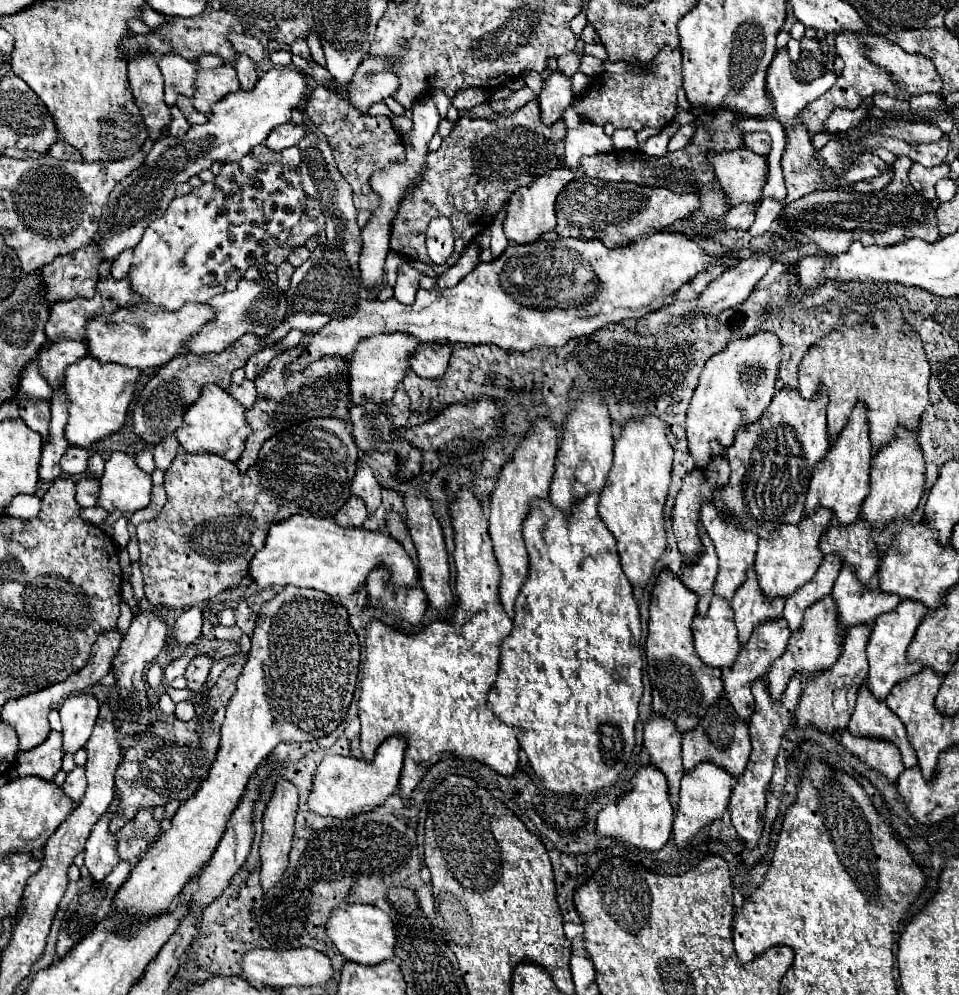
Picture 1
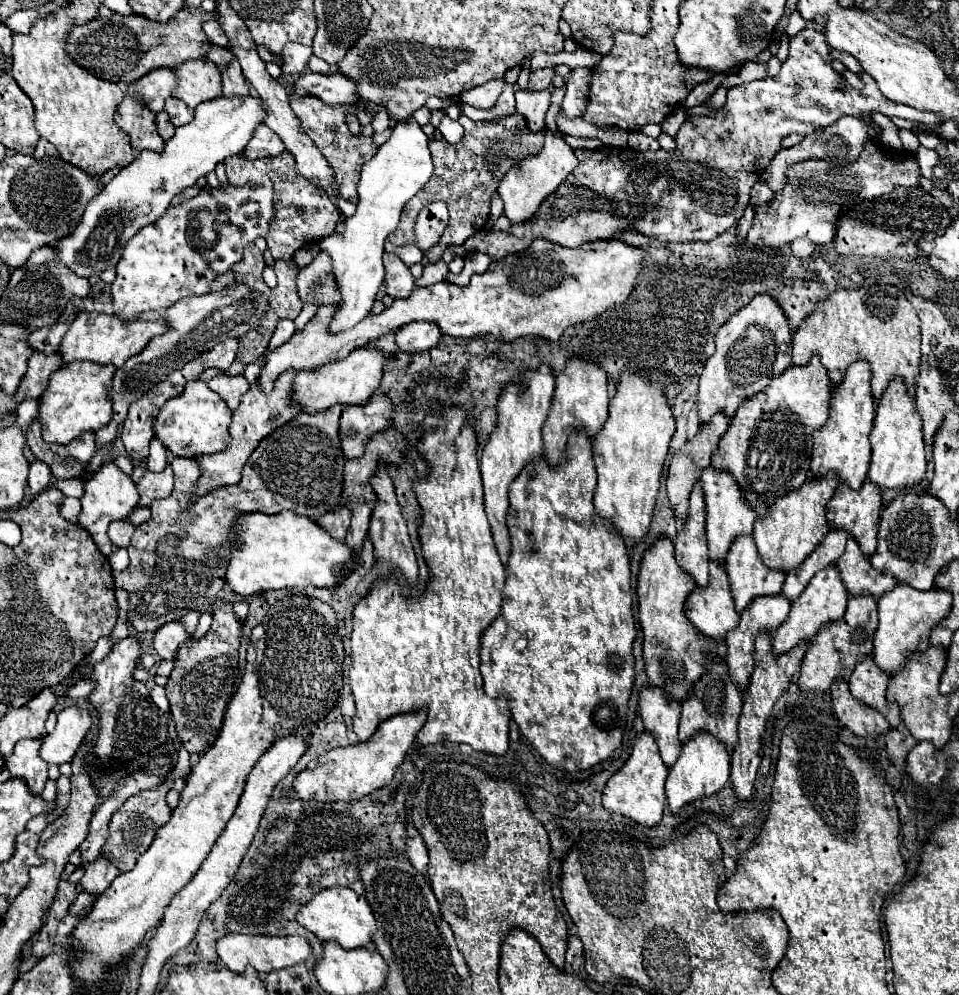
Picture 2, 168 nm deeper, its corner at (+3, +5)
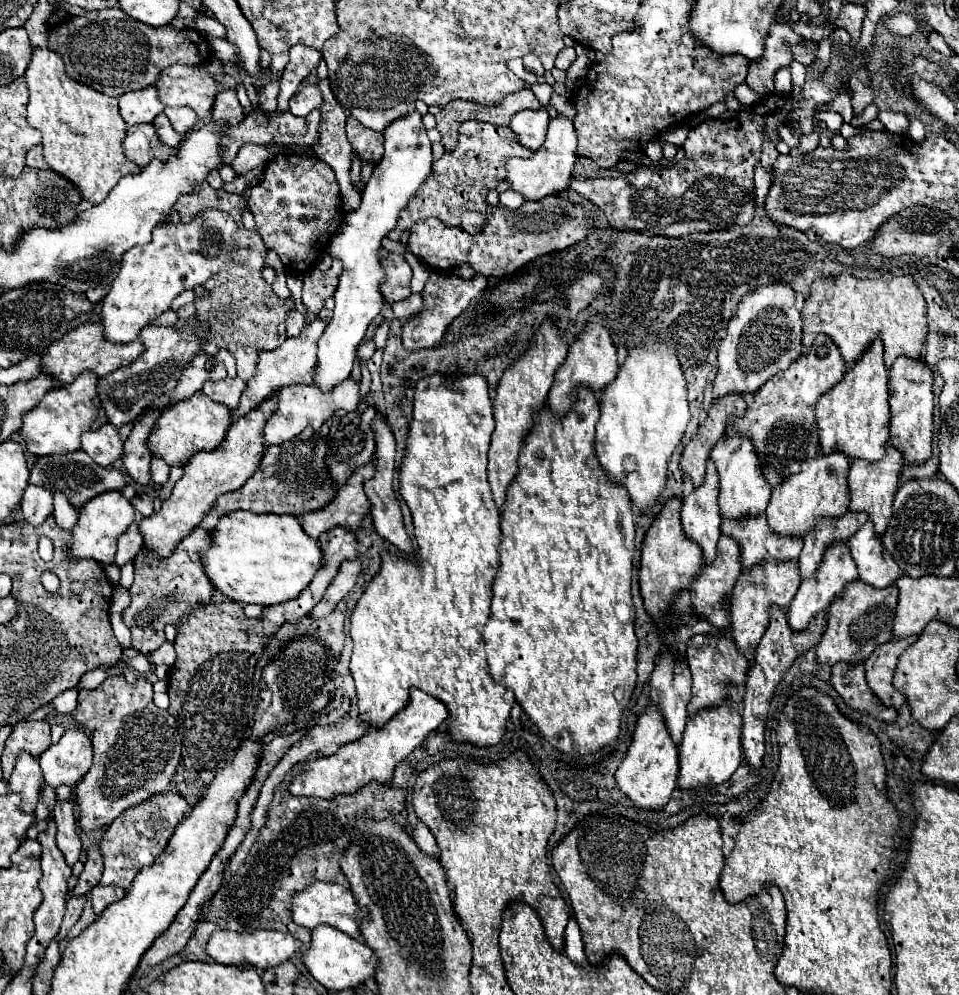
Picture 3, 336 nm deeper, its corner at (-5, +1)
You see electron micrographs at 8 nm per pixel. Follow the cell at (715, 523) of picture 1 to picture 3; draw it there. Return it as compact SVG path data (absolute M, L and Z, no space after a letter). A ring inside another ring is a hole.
M735 434L733 438L721 436L719 442L711 450L711 458L717 466L719 472L719 508L723 518L745 518L751 514L765 512L767 502L771 498L771 486L767 484L763 470L761 470L761 460L757 456L757 450L753 442L741 434Z

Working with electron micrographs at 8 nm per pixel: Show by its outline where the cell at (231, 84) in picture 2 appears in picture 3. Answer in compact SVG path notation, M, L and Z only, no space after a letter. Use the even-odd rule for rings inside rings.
M221 90L217 96L215 96L215 102L213 102L213 110L211 110L211 116L215 122L227 122L231 126L237 126L245 116L243 116L243 108L237 100L237 94L235 90Z

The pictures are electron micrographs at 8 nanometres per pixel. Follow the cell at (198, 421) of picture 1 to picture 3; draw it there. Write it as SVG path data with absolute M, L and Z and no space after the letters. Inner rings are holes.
M197 392L191 398L181 400L161 412L153 432L147 438L147 448L153 456L169 462L169 466L185 466L185 462L189 462L197 450L213 450L225 436L227 426L231 426L231 410L213 402L203 392Z

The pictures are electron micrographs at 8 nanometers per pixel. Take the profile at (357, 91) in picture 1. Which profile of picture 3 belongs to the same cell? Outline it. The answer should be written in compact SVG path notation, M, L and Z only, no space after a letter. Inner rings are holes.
M315 84L305 86L303 90L299 90L291 100L289 100L289 112L295 116L305 116L311 110L319 108L323 102L321 98L321 90Z

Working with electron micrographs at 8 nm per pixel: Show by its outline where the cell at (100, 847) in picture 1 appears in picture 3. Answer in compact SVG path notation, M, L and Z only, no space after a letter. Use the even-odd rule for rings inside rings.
M95 886L91 890L91 902L93 902L95 914L101 914L109 904L121 900L123 896L125 896L125 890L117 886Z

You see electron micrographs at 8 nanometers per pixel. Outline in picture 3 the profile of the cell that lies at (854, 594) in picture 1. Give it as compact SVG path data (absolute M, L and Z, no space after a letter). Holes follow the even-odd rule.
M867 520L853 538L849 538L851 556L859 568L859 578L875 588L885 588L903 576L895 560L885 552L881 538L873 530L873 522Z

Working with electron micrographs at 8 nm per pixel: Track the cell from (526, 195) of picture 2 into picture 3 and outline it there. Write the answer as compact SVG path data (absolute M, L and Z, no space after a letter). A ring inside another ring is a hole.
M557 114L549 120L549 130L543 146L533 152L529 158L511 158L507 162L507 180L511 182L511 188L525 196L525 200L541 200L551 194L559 194L561 190L567 190L571 184L573 166L577 162L577 134L573 128L573 122L565 114Z

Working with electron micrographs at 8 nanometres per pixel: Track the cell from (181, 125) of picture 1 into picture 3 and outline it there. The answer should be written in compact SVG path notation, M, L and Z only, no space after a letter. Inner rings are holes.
M161 112L155 120L153 120L153 126L155 126L155 132L157 132L157 138L163 142L163 144L167 144L167 146L173 146L173 148L177 148L179 144L181 144L181 136L173 130L173 126L171 126L171 122L169 122L169 118Z

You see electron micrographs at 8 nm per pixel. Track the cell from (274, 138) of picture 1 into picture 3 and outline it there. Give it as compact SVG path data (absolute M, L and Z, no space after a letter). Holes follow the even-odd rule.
M245 144L241 146L241 150L237 152L235 160L233 160L233 170L237 174L247 174L249 170L265 164L273 154L267 150L267 146L259 146L259 144Z

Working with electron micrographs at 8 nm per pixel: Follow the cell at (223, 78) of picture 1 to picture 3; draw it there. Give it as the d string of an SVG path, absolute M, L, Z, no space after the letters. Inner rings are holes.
M169 66L161 72L153 86L159 90L159 98L165 106L187 106L193 108L201 120L209 120L209 110L213 108L213 98L217 96L217 82L201 66Z

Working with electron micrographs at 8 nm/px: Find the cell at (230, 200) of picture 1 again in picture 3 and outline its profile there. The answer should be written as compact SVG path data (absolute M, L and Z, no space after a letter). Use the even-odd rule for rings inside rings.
M207 210L201 218L195 218L189 224L161 224L153 230L151 242L145 246L135 246L125 252L121 258L121 270L111 284L109 294L103 298L101 308L101 324L103 338L117 344L127 344L137 340L137 334L151 320L159 318L165 310L169 310L171 300L179 296L183 290L193 290L205 284L215 272L219 272L225 262L233 256L233 234L237 224L229 214L221 214L219 210ZM213 234L219 234L223 240L223 248L215 248L217 252L209 252L203 246L205 240L213 240Z

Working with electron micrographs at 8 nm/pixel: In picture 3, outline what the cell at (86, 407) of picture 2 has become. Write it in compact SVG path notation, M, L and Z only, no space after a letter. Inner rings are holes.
M91 372L79 374L73 384L57 386L49 390L43 400L23 414L23 424L19 428L19 436L25 440L27 452L35 456L53 456L53 454L67 454L79 450L81 434L87 430L99 428L103 422L99 418L101 404L97 402L97 376Z

